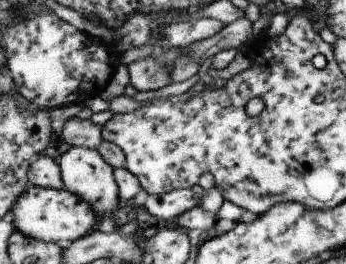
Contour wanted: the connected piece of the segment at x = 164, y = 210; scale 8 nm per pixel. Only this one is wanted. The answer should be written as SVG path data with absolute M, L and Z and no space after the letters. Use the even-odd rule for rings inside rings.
M198 188L178 189L163 195L151 194L144 203L145 210L168 223L180 217L186 211L201 203L201 191Z

